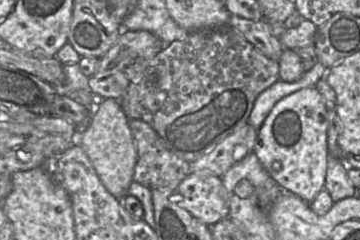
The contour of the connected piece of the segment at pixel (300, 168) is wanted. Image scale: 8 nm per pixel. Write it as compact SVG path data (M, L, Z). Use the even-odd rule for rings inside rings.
M316 87L302 88L280 99L258 129L254 152L282 187L310 203L324 189L327 162L327 108Z

